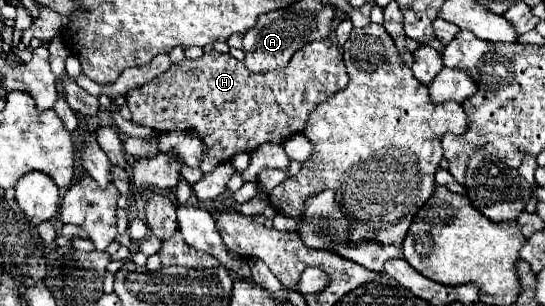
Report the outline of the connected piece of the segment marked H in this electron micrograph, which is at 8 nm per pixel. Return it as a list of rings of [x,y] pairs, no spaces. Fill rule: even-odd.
[[[315,40],[305,44],[305,48],[297,50],[285,70],[271,70],[269,74],[257,74],[251,72],[243,62],[235,60],[231,54],[219,54],[209,52],[203,54],[197,60],[185,60],[181,64],[171,64],[171,68],[151,80],[145,86],[133,88],[127,92],[127,106],[133,114],[133,122],[139,126],[149,126],[157,132],[173,132],[173,130],[185,130],[193,132],[203,140],[203,160],[201,170],[211,172],[217,164],[229,162],[237,152],[253,152],[265,142],[277,142],[283,144],[291,136],[299,134],[309,114],[327,98],[337,94],[347,86],[347,70],[343,64],[343,56],[337,50],[335,42]]]

